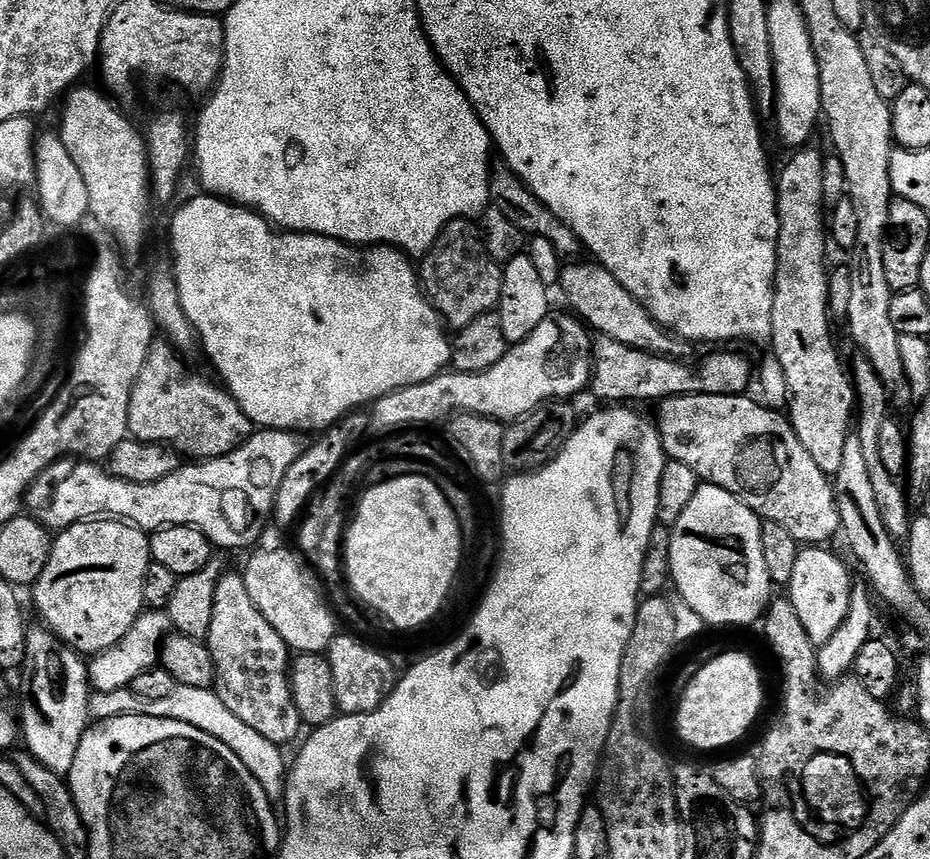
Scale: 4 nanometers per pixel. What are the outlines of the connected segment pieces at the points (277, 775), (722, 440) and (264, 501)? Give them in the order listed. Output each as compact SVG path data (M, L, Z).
M177 686L174 694L166 698L151 700L138 698L128 688L114 692L93 691L88 697L88 714L93 721L99 722L110 718L122 718L123 716L149 716L150 718L166 718L186 722L186 726L194 726L198 730L206 730L210 738L218 738L218 742L226 742L238 758L242 758L242 766L254 774L254 778L262 786L262 790L269 800L276 802L283 797L286 787L286 764L284 768L284 756L281 745L270 742L258 730L246 726L238 714L233 714L226 707L226 702L218 698L218 694L212 688L195 688L194 686Z
M694 392L691 396L671 396L665 400L659 401L660 408L654 415L654 423L657 432L660 433L660 441L664 447L664 454L668 460L677 460L686 466L690 466L690 470L694 470L694 474L699 476L705 484L713 484L722 490L726 490L730 494L734 494L741 500L744 505L749 508L755 516L760 517L761 521L769 520L770 522L778 522L778 526L782 526L789 534L794 534L794 538L804 546L824 546L832 540L841 531L840 515L838 514L838 506L836 505L836 495L832 489L832 480L822 470L818 470L814 458L810 458L810 454L806 454L806 446L802 446L802 442L798 442L796 432L792 429L792 422L788 419L783 411L774 408L765 408L759 399L751 400L751 395L741 394L738 396L719 396L718 394L702 394Z
M270 428L270 429L267 429L267 430L256 430L256 431L253 431L253 432L252 432L252 433L251 433L251 435L249 435L249 436L248 436L248 437L247 437L247 439L245 439L245 441L244 441L244 443L243 443L243 444L241 444L241 445L240 445L240 447L239 447L239 448L236 448L236 449L234 449L234 451L232 451L232 452L231 452L231 453L230 453L230 454L226 454L226 455L225 455L225 456L223 456L223 457L222 457L222 458L214 458L214 459L213 459L213 460L202 460L202 461L199 461L199 462L188 462L188 463L185 463L185 464L184 464L184 465L183 465L183 466L181 466L181 468L180 468L180 469L178 469L178 470L177 470L177 471L176 471L176 472L175 472L175 473L174 473L174 474L170 474L170 475L169 475L169 476L167 476L167 477L166 477L166 478L162 478L162 479L161 479L161 480L155 480L155 481L154 481L154 483L153 483L153 484L135 484L135 483L134 483L134 482L130 482L130 481L129 481L129 480L121 480L121 479L120 479L120 477L118 477L118 476L113 476L113 475L112 475L112 473L111 473L111 471L109 471L109 469L108 469L108 468L107 468L107 467L104 467L104 466L101 466L101 465L100 465L100 464L99 464L99 463L96 463L96 462L80 462L80 463L77 463L77 464L80 464L80 465L78 465L78 466L77 466L77 468L76 468L76 469L74 469L74 470L73 470L73 472L68 472L68 473L66 473L66 474L65 474L65 476L64 476L64 477L62 477L62 478L61 478L61 480L60 480L60 481L58 481L58 482L57 482L57 484L56 484L56 489L54 489L54 490L53 490L53 492L52 492L52 501L50 501L50 502L49 502L49 504L48 504L48 505L46 505L46 506L45 506L45 508L44 508L44 516L43 516L43 515L42 515L42 523L43 523L43 525L44 525L44 527L45 527L45 528L47 528L47 529L49 529L49 530L51 530L51 531L52 531L52 532L53 532L53 533L56 533L56 534L59 534L59 533L61 533L61 532L63 532L63 531L64 531L64 529L66 529L66 528L69 528L69 527L70 527L70 526L74 526L74 525L75 525L75 524L83 524L83 523L84 523L84 521L85 521L85 520L94 520L94 519L97 519L97 518L115 518L115 519L118 519L118 520L122 520L122 521L125 521L125 522L127 522L127 523L129 523L129 524L134 524L134 525L136 525L136 527L137 527L137 528L140 528L140 529L142 529L142 530L143 530L143 531L144 531L144 532L146 532L146 533L149 533L149 534L151 534L151 533L153 533L153 532L159 532L159 531L160 531L160 529L161 529L161 528L177 528L177 527L178 527L178 526L188 526L188 527L189 527L189 528L196 528L196 529L197 529L197 530L199 530L199 531L200 531L200 532L201 532L201 533L202 533L202 534L206 534L206 538L207 538L207 539L208 539L208 541L210 541L210 542L211 542L211 543L212 543L212 545L213 545L213 546L215 546L215 547L216 547L216 548L217 548L217 549L220 549L220 548L248 548L248 547L249 547L249 548L248 548L248 549L251 549L251 548L252 548L252 547L253 547L253 546L256 546L256 545L252 545L252 546L251 546L251 544L256 544L256 543L258 543L258 542L259 542L259 540L260 540L260 535L262 535L262 534L263 534L263 532L264 532L264 527L266 527L266 526L267 526L267 524L268 524L268 520L269 520L269 524L270 524L270 521L271 521L271 520L272 520L272 519L273 519L273 516L274 516L274 509L275 509L275 506L276 506L276 495L277 495L277 494L278 494L278 490L279 490L279 489L280 489L280 487L281 487L281 486L282 486L282 478L286 478L286 470L290 470L290 466L294 466L294 462L295 462L295 461L296 461L296 459L298 459L298 457L300 457L300 453L301 453L301 451L302 451L302 444L299 444L299 442L298 442L298 441L296 441L296 440L295 440L295 439L296 439L296 440L299 440L299 439L297 439L297 437L296 437L296 436L295 436L295 435L293 435L293 433L292 433L292 432L291 432L291 431L288 431L288 430L281 430L281 429L278 429L278 428Z

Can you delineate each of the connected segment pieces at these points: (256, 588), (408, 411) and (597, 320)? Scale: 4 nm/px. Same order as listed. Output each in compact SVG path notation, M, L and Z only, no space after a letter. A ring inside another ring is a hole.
M284 548L255 552L251 553L253 556L249 558L248 565L242 568L246 590L250 590L250 602L254 602L262 618L278 630L282 642L286 642L293 653L327 653L332 639L338 634L338 620L326 603L325 593L318 587L317 581L308 580L309 565L295 551L287 552Z
M567 314L568 316L560 316L555 320L555 318L549 318L538 322L538 326L534 326L534 330L531 334L526 337L522 342L511 345L509 347L508 353L502 358L502 362L498 362L494 366L490 366L490 370L485 372L471 372L469 374L464 372L458 372L455 370L445 370L440 373L440 375L435 376L432 380L427 380L426 382L418 382L414 386L406 386L402 390L397 392L391 392L386 394L381 400L377 400L375 404L371 405L370 412L372 412L372 420L370 416L370 428L372 426L373 430L376 432L388 432L387 434L396 434L401 430L412 430L415 424L436 424L441 420L441 422L447 421L449 417L453 414L467 414L469 416L485 416L491 420L499 420L501 422L511 422L514 420L519 420L521 416L526 415L528 412L532 412L535 408L540 407L542 404L547 404L549 402L564 402L569 398L568 396L576 396L580 391L587 389L590 384L590 379L592 377L592 345L590 341L590 332L587 327L575 315Z
M568 262L561 267L558 291L564 295L565 302L573 308L569 309L571 309L593 333L610 338L614 342L622 342L622 346L626 346L627 348L649 352L655 356L680 358L685 355L683 353L685 345L681 343L677 337L671 335L667 328L663 328L661 324L658 324L655 318L623 288L618 282L618 278L614 278L614 274L610 274L610 270L606 270L602 265L595 262L587 262L588 264L576 263L580 262Z

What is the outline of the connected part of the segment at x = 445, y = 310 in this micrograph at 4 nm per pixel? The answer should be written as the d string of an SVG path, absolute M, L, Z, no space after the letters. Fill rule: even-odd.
M471 219L451 220L434 242L432 249L423 256L418 264L418 283L420 287L424 289L425 296L427 296L433 308L436 309L436 315L452 330L470 326L470 322L474 318L489 315L499 305L503 277L504 273L501 265L493 260L490 253L485 250L482 233Z

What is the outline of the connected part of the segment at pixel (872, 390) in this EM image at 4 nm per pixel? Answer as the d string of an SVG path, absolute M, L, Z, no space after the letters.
M865 358L858 359L856 365L852 368L852 376L850 372L850 384L856 387L856 400L854 396L854 404L860 407L860 425L855 425L854 434L861 442L862 454L865 458L865 465L868 469L870 483L874 489L874 499L878 502L878 514L882 516L882 526L886 528L889 535L896 542L903 542L908 539L908 531L912 525L913 513L908 513L910 507L907 499L907 493L903 487L898 485L897 477L890 474L890 470L886 470L886 466L882 463L882 456L878 449L878 434L881 433L882 426L890 419L888 412L888 398L886 396L886 386L880 381L873 366Z

